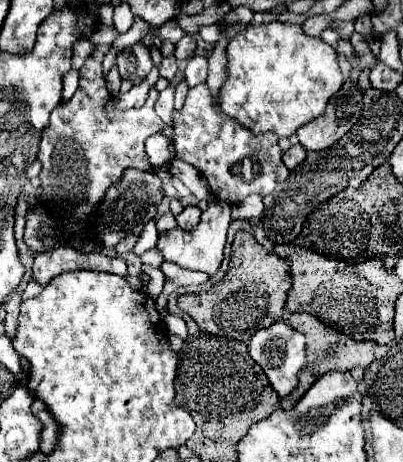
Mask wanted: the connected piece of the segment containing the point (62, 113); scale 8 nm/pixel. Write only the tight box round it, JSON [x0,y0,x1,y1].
[37,57,163,249]

